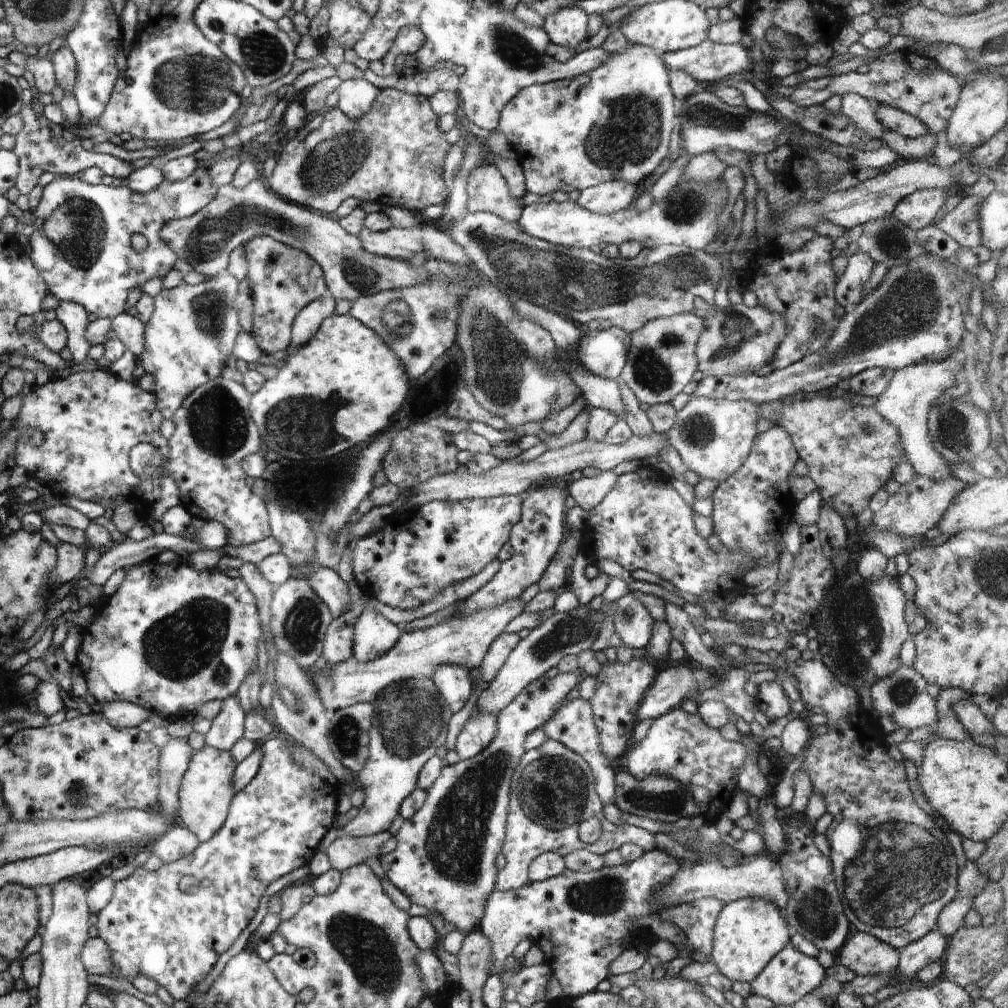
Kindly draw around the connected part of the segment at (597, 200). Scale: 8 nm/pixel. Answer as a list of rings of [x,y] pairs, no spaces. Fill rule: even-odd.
[[[616,179],[584,189],[576,203],[591,213],[609,215],[632,206],[638,197],[636,185]]]

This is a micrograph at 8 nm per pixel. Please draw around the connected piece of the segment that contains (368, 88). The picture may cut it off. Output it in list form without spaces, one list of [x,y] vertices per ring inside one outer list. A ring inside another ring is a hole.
[[[364,78],[342,81],[336,91],[339,94],[337,107],[352,120],[368,113],[379,93],[379,89]]]

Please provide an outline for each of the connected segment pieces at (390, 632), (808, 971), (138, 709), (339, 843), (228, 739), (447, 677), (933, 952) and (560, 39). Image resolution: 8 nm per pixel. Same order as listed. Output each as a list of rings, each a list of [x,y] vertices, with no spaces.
[[[364,609],[353,626],[353,655],[365,663],[386,654],[403,632],[378,609]]]
[[[788,944],[768,962],[764,970],[751,982],[751,992],[769,998],[775,1005],[792,1006],[820,986],[824,978],[824,971],[825,968],[816,960],[816,957],[806,956]]]
[[[126,701],[100,704],[102,705],[100,713],[104,715],[104,718],[107,718],[113,727],[120,729],[137,727],[144,720],[148,720],[147,718],[151,714],[149,709]]]
[[[389,831],[363,837],[342,835],[325,846],[325,853],[330,859],[331,868],[342,872],[354,865],[361,865],[371,856],[378,857],[378,850],[391,837]]]
[[[236,696],[225,699],[222,709],[211,720],[211,728],[205,734],[206,745],[229,752],[231,746],[243,736],[246,715]]]
[[[458,665],[437,666],[432,680],[453,714],[462,710],[473,692],[472,672]]]
[[[932,930],[917,941],[911,942],[900,951],[897,973],[906,978],[914,978],[922,967],[942,961],[948,943],[948,938],[938,930]]]
[[[566,7],[545,19],[544,38],[577,51],[588,39],[587,24],[588,16],[581,8]]]

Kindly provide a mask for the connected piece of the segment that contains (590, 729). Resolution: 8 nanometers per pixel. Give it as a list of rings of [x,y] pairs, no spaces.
[[[582,698],[573,702],[565,701],[556,714],[543,726],[542,730],[550,739],[561,742],[564,746],[577,752],[590,765],[595,780],[595,789],[604,805],[612,803],[615,797],[616,770],[600,750],[599,734],[593,721],[591,704]]]

